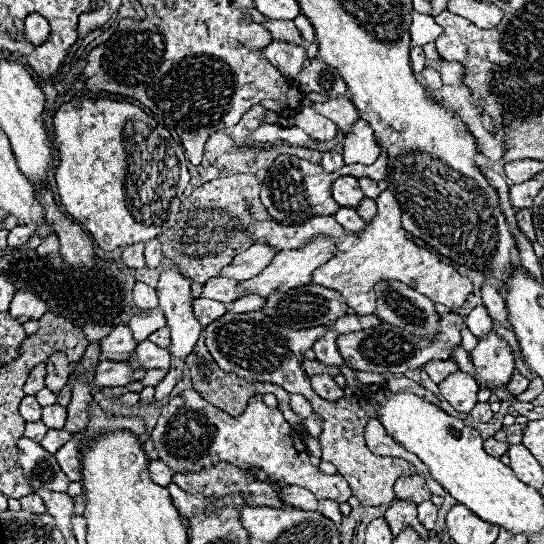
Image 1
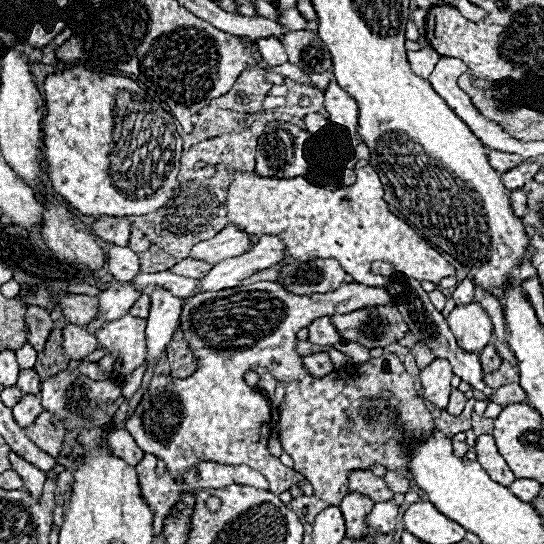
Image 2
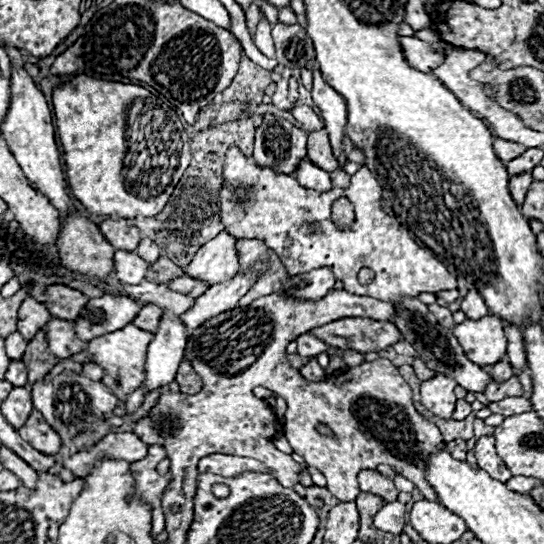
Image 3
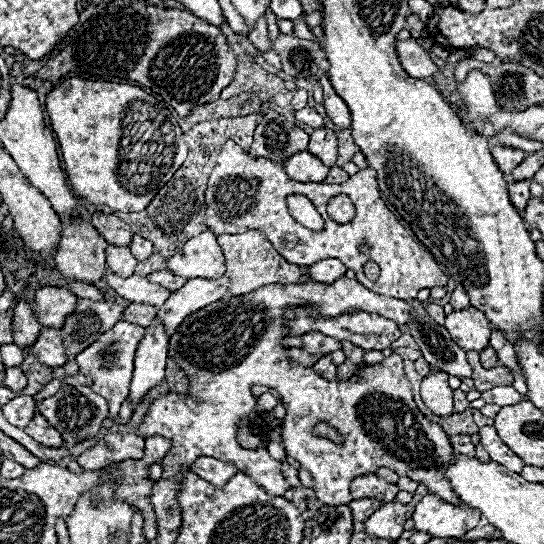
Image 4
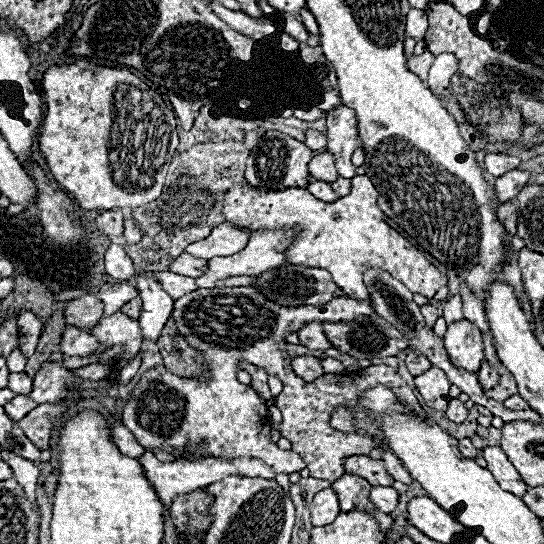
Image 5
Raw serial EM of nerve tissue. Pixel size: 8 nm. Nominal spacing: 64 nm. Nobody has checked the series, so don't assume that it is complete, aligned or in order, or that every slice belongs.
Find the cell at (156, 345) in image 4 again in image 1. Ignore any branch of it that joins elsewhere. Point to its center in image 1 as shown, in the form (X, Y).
(175, 300)

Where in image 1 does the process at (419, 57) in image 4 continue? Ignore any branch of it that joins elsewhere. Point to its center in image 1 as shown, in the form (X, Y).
(432, 78)

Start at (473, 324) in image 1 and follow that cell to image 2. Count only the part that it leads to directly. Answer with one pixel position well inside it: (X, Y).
(466, 293)

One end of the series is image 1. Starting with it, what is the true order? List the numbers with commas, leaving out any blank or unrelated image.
1, 5, 2, 3, 4

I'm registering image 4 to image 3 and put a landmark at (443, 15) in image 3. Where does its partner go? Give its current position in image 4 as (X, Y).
(435, 20)

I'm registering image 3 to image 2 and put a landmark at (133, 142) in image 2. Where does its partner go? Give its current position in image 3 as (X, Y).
(142, 142)

